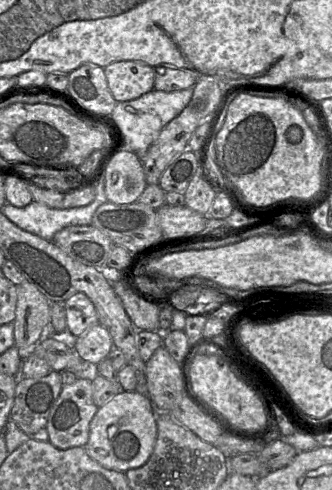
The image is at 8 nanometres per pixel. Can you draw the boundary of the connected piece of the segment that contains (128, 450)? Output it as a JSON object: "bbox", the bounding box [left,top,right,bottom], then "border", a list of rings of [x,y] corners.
{"bbox":[85,390,157,472],"border":[[[120,390],[111,400],[99,407],[90,423],[89,440],[85,445],[89,456],[102,467],[127,472],[142,467],[153,453],[157,439],[157,415],[144,391]]]}

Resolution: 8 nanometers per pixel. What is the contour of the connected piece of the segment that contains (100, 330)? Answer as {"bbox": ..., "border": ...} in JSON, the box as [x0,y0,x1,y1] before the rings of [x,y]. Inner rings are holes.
{"bbox":[71,323,114,365],"border":[[[100,323],[91,326],[77,339],[71,340],[71,345],[81,359],[97,365],[114,348],[109,331]]]}

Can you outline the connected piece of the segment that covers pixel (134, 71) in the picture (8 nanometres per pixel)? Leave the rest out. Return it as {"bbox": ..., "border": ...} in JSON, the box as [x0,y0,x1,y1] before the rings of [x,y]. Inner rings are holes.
{"bbox":[104,61,155,102],"border":[[[116,61],[104,67],[117,102],[136,99],[154,89],[155,68],[142,61]]]}

